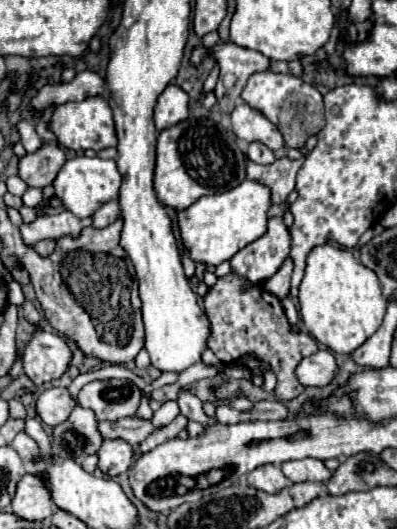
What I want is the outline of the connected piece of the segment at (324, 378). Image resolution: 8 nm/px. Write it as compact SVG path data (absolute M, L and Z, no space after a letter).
M317 351L305 359L295 369L295 375L303 387L325 387L333 379L337 363L331 351Z

